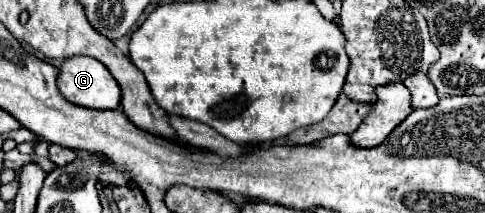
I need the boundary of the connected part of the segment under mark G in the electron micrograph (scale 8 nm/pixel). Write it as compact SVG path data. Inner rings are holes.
M70 57L60 67L60 93L82 107L118 109L120 87L112 73L92 57Z

